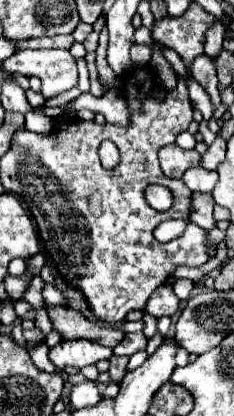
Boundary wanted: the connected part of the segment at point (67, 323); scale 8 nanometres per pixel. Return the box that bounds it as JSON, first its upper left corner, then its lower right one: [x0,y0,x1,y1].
[47,306,123,348]

